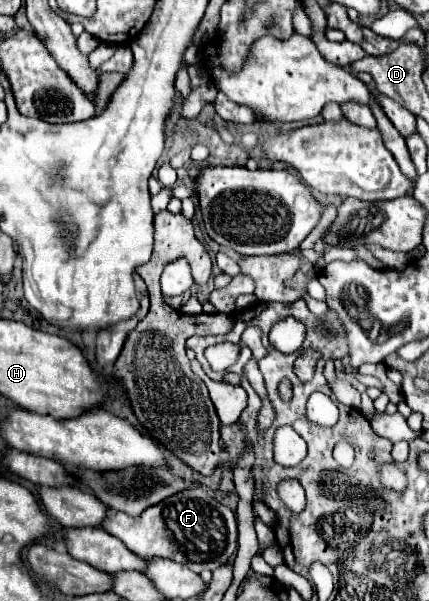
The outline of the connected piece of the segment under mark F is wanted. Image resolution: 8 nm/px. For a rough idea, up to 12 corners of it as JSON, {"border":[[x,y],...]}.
{"border":[[202,488],[102,528],[196,574],[228,564],[236,514]]}

